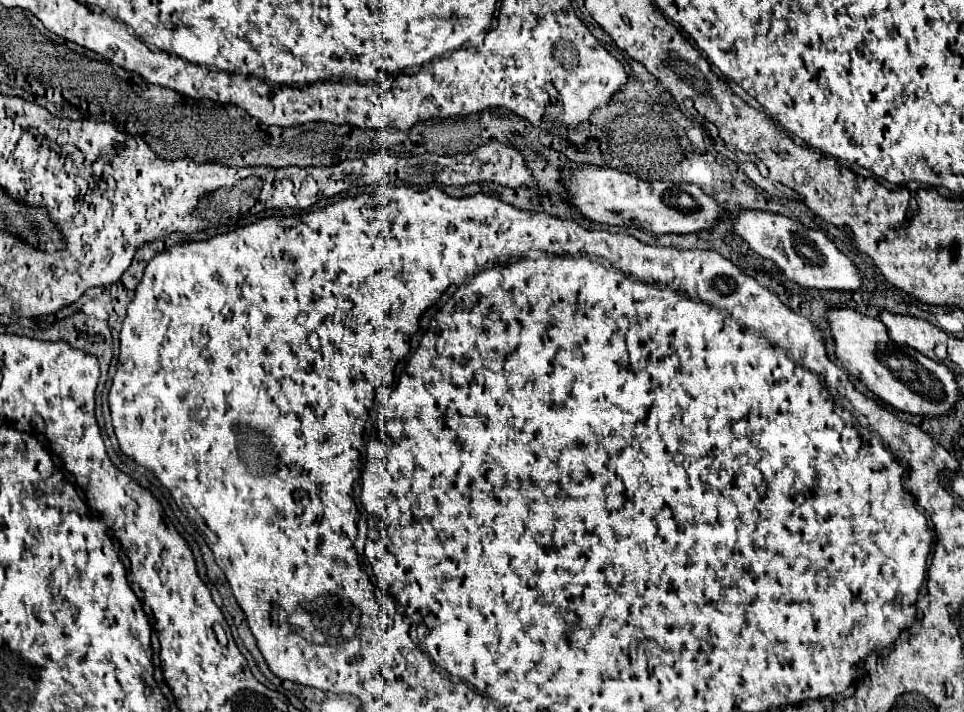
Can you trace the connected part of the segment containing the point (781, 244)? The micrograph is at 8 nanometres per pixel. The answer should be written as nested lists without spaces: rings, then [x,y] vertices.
[[[739,209],[737,219],[733,219],[733,233],[747,241],[755,253],[773,261],[787,275],[787,279],[795,281],[801,287],[845,291],[855,291],[861,287],[861,275],[857,273],[853,261],[845,257],[821,231],[805,227],[791,217],[771,211]]]

